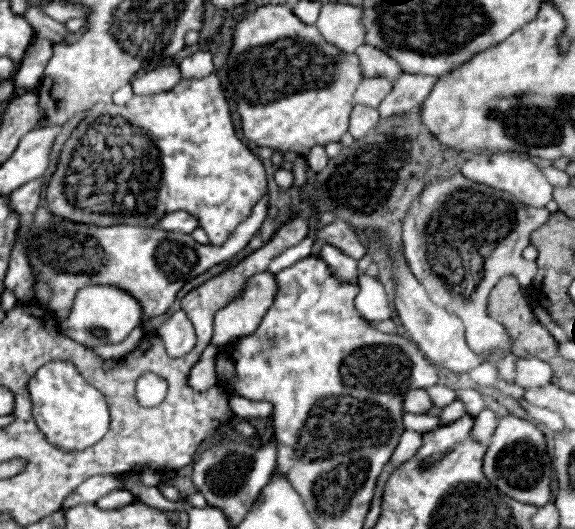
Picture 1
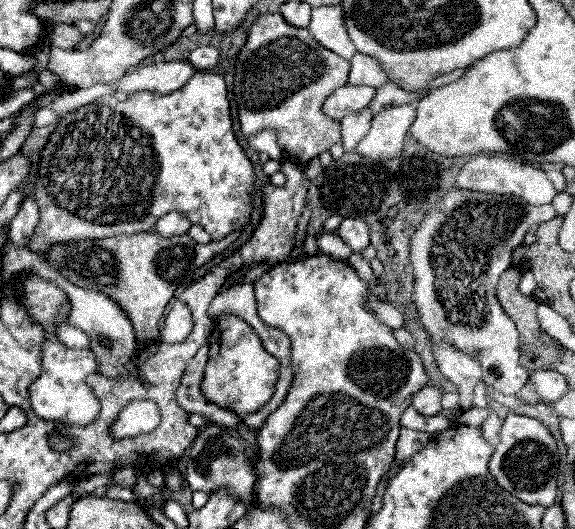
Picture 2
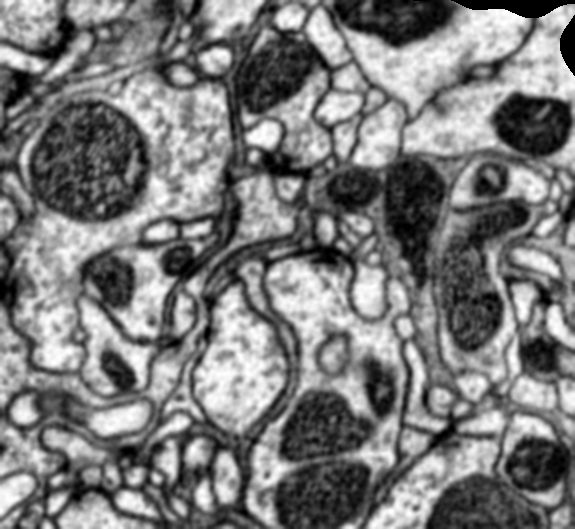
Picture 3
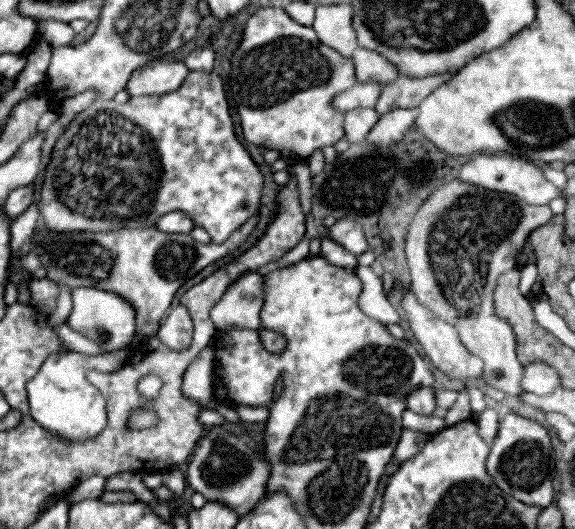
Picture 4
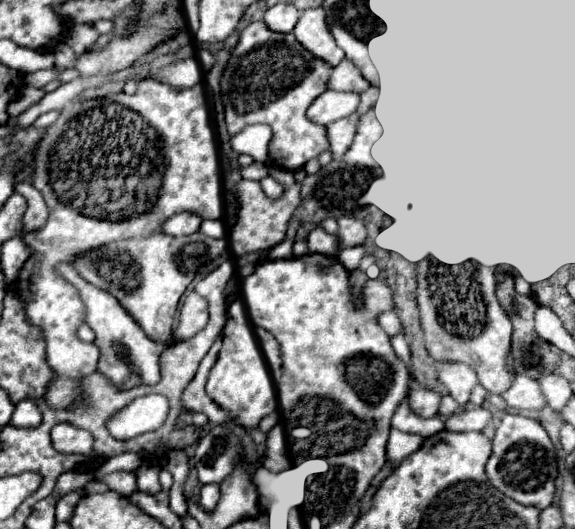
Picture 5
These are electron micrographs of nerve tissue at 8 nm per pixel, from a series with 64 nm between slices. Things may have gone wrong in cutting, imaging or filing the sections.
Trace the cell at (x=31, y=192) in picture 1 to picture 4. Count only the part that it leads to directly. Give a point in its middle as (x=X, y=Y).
(x=18, y=201)

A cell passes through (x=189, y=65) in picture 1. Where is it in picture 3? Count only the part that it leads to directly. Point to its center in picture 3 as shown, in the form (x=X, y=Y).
(x=215, y=61)

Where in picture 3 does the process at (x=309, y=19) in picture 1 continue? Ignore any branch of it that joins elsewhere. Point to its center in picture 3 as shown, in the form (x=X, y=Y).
(x=292, y=17)

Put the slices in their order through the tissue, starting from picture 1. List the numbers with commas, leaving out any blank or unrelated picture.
1, 4, 2, 5, 3

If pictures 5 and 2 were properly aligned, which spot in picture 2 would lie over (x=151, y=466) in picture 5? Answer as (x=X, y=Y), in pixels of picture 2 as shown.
(x=142, y=468)

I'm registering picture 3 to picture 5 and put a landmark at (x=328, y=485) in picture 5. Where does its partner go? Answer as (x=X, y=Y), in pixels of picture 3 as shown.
(x=341, y=482)

